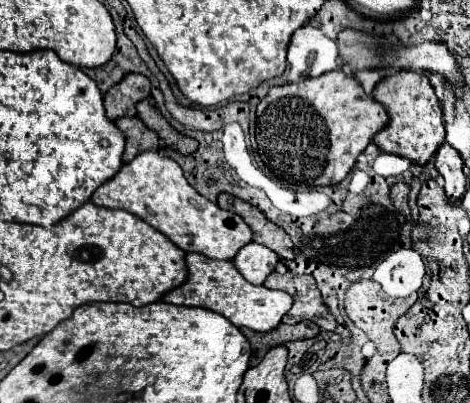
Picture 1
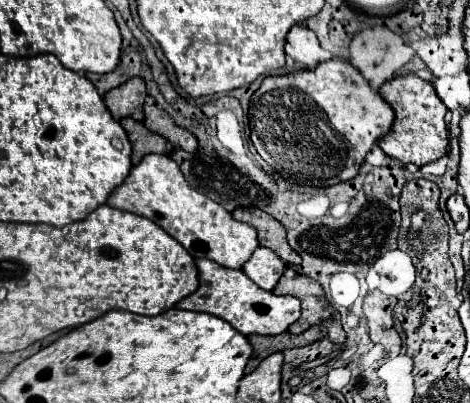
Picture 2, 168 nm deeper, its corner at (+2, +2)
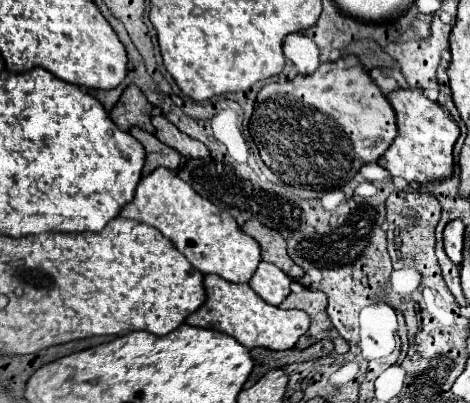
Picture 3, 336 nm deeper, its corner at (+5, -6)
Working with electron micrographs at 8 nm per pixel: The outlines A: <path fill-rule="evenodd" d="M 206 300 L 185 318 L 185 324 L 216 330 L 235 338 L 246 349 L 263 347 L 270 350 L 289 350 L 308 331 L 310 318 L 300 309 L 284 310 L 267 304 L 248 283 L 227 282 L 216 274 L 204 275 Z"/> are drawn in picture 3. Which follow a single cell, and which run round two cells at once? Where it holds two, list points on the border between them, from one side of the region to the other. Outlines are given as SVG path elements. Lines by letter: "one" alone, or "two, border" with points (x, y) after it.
A: one

